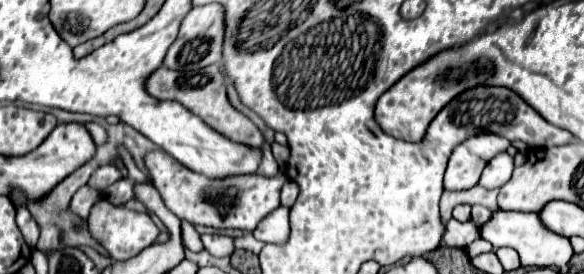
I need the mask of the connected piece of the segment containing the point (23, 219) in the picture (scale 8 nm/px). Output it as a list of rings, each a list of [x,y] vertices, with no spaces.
[[[20,206],[18,208],[18,214],[16,214],[16,222],[18,222],[18,228],[20,229],[25,242],[32,248],[36,248],[39,238],[39,227],[34,220],[34,216],[30,214],[28,208]]]

